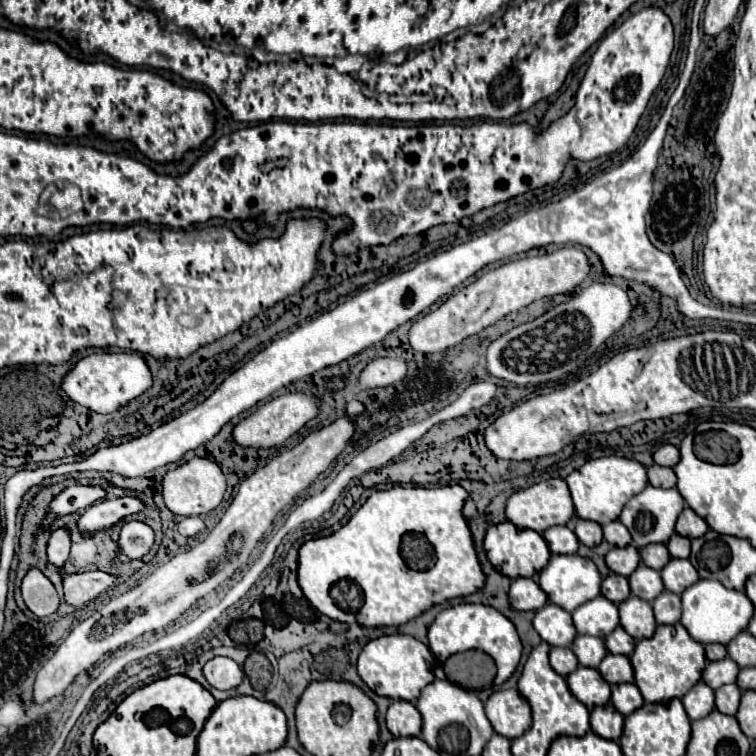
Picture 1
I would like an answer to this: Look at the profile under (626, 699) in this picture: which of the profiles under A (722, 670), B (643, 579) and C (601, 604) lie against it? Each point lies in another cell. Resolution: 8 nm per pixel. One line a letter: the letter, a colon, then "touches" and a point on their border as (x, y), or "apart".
A: apart
B: apart
C: apart

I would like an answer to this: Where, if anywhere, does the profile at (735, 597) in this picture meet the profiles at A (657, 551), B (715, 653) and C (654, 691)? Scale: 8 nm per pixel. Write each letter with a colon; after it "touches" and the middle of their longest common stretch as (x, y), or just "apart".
A: apart
B: touches (715, 642)
C: touches (690, 634)

